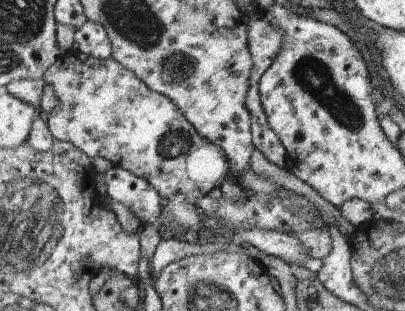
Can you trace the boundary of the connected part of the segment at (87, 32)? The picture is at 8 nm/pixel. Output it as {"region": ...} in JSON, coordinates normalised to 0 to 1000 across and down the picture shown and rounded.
{"region":[[[217,64],[188,100],[183,164],[269,193],[279,186],[281,148],[257,84]]]}

